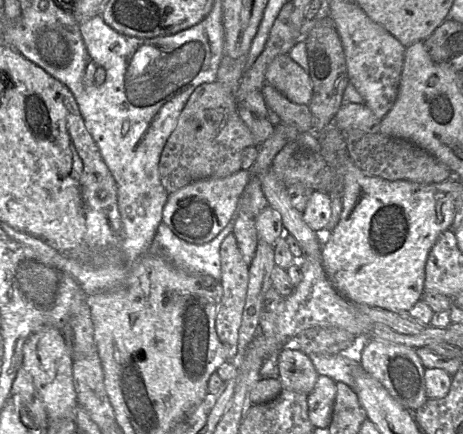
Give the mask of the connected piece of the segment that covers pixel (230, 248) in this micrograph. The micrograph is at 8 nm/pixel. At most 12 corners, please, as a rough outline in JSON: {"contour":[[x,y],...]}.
{"contour":[[234,233],[220,246],[223,295],[216,333],[228,362],[238,357],[238,331],[249,266]]}

